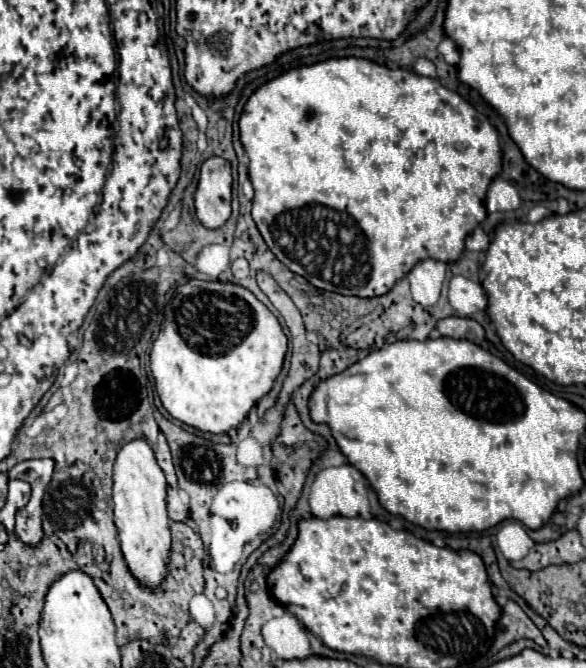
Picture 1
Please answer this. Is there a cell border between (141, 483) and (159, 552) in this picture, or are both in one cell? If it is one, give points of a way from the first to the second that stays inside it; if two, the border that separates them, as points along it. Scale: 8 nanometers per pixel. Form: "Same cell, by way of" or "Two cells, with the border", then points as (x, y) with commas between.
Same cell, by way of (152, 521)

